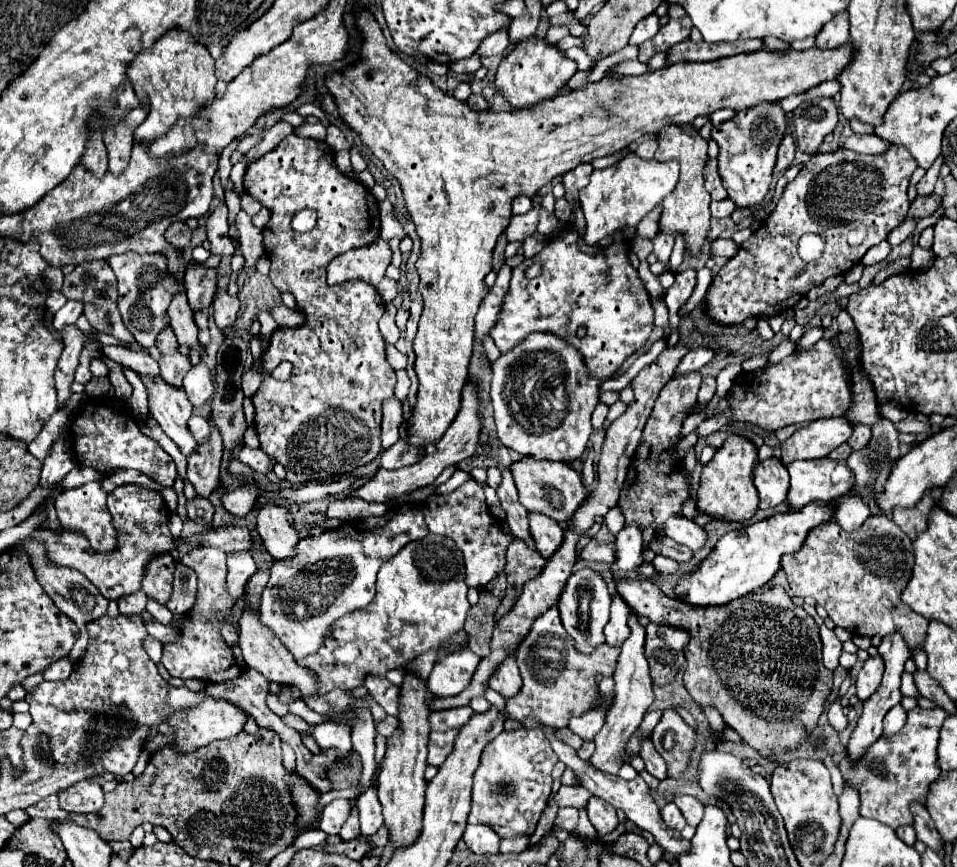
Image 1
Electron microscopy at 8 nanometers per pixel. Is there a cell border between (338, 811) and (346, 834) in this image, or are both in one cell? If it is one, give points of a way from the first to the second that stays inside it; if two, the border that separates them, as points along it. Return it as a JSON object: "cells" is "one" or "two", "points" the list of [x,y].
{"cells":"two","points":[[338,835],[339,831],[342,829],[343,825],[349,818],[351,812],[350,800]]}

